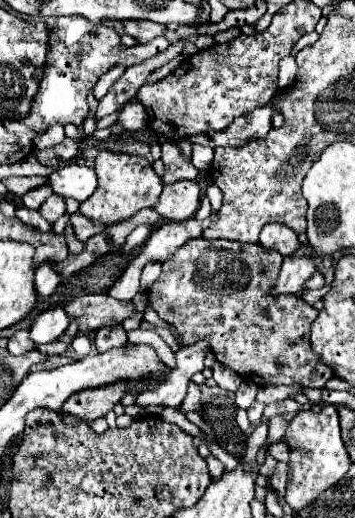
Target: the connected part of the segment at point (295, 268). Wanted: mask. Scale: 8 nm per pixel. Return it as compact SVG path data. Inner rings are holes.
M291 257L283 261L279 279L275 287L269 291L269 295L281 295L281 293L295 293L299 295L303 289L303 283L313 275L315 265L309 257Z

